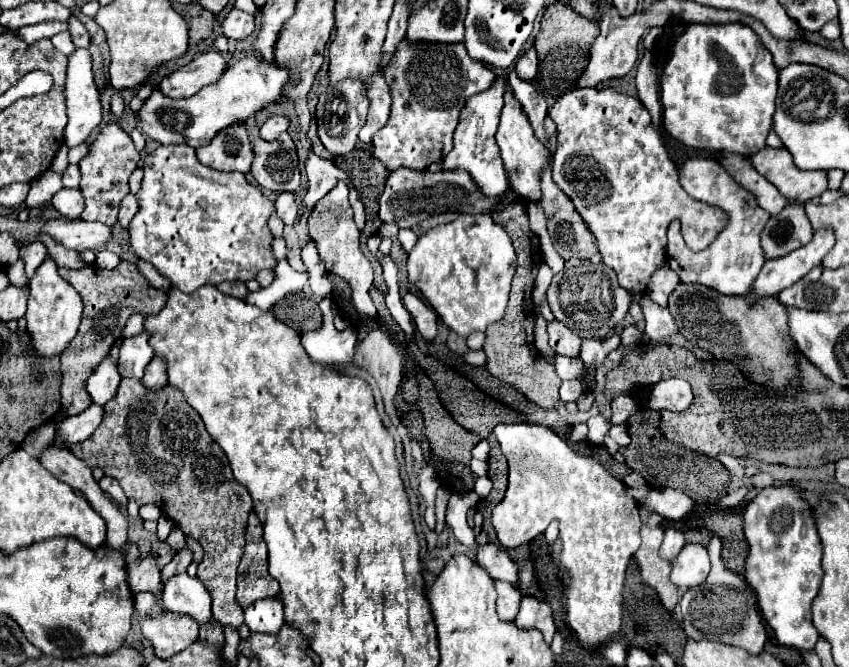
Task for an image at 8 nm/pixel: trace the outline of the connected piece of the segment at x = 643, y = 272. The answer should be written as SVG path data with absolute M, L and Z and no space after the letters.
M611 87L573 89L549 109L549 117L557 123L557 151L551 157L553 181L569 195L575 209L597 239L603 263L617 273L619 285L633 293L643 293L651 275L667 261L667 227L673 219L681 223L683 239L693 251L701 251L713 243L725 225L725 215L691 199L679 185L677 169L663 145L661 129L653 125L647 107L629 95L621 95Z

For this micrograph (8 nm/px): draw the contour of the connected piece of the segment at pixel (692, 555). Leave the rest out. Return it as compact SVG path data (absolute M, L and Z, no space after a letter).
M689 543L673 561L671 581L677 587L695 587L705 581L709 569L711 569L711 563L709 563L707 549L703 545Z

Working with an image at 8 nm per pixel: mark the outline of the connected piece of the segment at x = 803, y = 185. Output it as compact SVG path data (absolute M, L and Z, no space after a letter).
M765 147L751 157L751 163L759 175L763 175L779 189L781 195L797 203L811 201L815 197L821 197L823 191L827 191L827 173L799 169L791 161L791 153L787 153L785 147Z

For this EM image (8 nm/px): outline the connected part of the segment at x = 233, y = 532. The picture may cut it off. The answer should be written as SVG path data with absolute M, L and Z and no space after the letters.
M125 377L121 379L117 395L109 403L105 403L103 411L105 413L99 429L95 429L95 433L83 443L71 445L71 453L83 459L89 467L101 467L107 477L119 479L127 497L135 495L139 505L153 503L165 511L169 503L169 517L175 521L175 525L179 525L181 531L185 531L185 535L197 539L205 551L203 563L197 569L197 577L203 581L213 599L213 615L221 625L233 625L235 629L239 629L239 625L243 623L243 609L235 599L235 581L245 545L247 513L253 511L253 499L249 491L239 481L235 481L223 449L211 439L203 425L203 419L185 401L183 393L171 385L153 391L147 389L143 381Z

